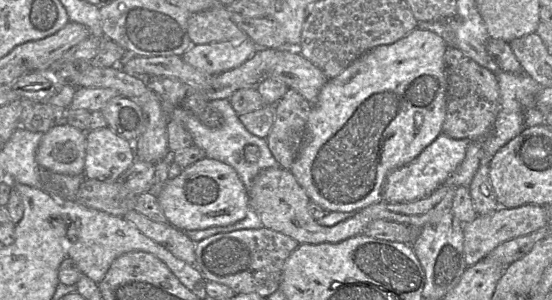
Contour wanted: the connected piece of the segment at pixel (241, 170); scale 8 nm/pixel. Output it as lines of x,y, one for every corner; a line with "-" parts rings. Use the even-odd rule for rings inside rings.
229,99
212,100
207,107
215,108
221,113
222,126
220,128
211,129
205,126
191,111
180,106
172,111
169,119
179,121
189,131
193,138
193,146
202,149
206,157
231,166
237,172
248,193
254,178
262,170
279,167
279,164
269,150
266,138
253,135
245,128
239,119
239,114
231,106
-
249,145
255,145
259,149
259,158
256,162
248,162
245,159
245,150

